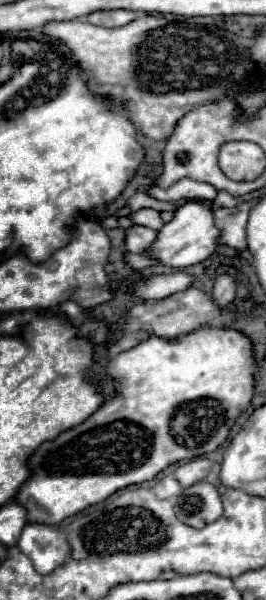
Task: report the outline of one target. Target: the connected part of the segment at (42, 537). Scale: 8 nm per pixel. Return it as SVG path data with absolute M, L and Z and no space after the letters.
M32 522L22 530L18 548L32 560L38 574L50 574L56 566L68 562L68 554L72 554L68 536L62 530L38 522Z

